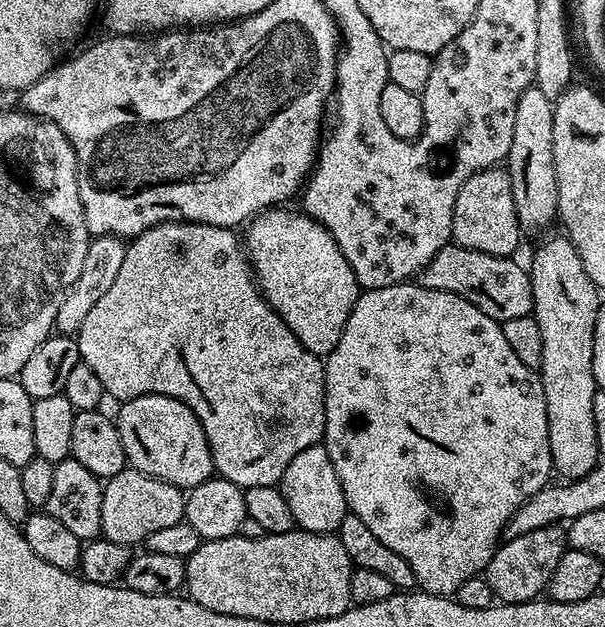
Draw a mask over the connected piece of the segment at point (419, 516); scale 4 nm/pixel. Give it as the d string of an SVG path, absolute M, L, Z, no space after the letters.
M412 281L358 293L355 308L351 308L351 316L347 316L343 336L339 336L339 344L335 344L335 348L324 359L324 363L323 445L327 456L331 456L335 476L339 476L339 488L343 488L348 513L359 516L359 520L363 520L363 524L367 524L372 534L383 544L387 544L391 552L399 552L399 556L403 556L403 560L411 564L411 572L415 572L417 586L424 593L456 595L463 580L484 575L491 556L502 541L507 520L511 520L515 508L519 508L519 504L535 496L535 492L550 485L549 474L554 473L553 457L549 447L547 400L543 396L540 373L521 363L519 356L515 356L515 351L507 345L507 339L501 331L501 323L479 312L475 304L463 300L463 296L428 290Z

